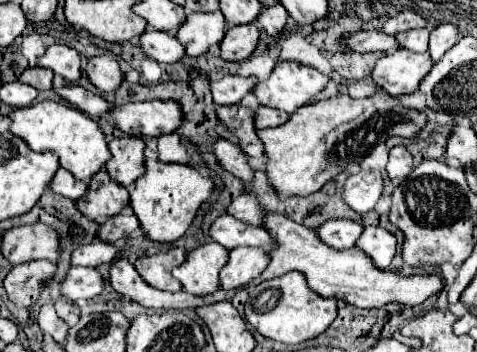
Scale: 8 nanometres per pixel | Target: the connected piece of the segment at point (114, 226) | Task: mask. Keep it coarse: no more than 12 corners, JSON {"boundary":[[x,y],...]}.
{"boundary":[[115,215],[99,225],[97,239],[127,239],[139,227],[135,215]]}

